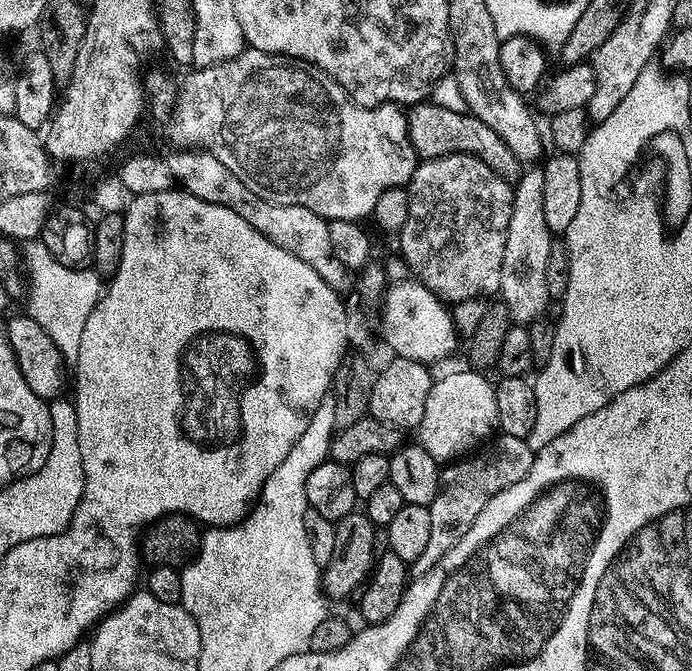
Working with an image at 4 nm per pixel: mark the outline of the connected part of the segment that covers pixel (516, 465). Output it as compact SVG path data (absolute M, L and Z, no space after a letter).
M500 434L483 450L449 463L441 471L440 489L434 502L427 505L430 510L430 538L426 541L422 554L418 554L418 558L410 566L411 571L416 574L429 572L460 541L462 534L466 534L466 530L474 526L474 518L482 514L482 506L486 506L486 502L490 502L494 494L526 478L533 455L527 439Z

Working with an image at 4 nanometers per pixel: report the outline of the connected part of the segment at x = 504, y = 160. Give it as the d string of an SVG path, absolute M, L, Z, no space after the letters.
M421 102L411 105L407 109L406 117L408 138L417 157L433 160L439 156L449 156L455 152L470 154L482 162L486 162L486 166L490 166L490 170L494 170L494 174L498 174L503 180L515 182L520 179L522 163L515 156L514 151L506 146L506 142L494 130L490 130L485 122L480 122L471 112L455 112L431 102Z

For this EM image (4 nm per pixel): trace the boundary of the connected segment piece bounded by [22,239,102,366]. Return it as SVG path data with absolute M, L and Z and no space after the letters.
M39 239L27 241L23 245L22 258L30 279L30 289L26 296L27 315L37 320L46 334L50 334L63 363L74 366L78 362L78 345L82 343L86 318L90 318L102 295L102 277L91 267L71 268L58 262L58 258L54 258L54 254L50 254L50 250L46 250Z

